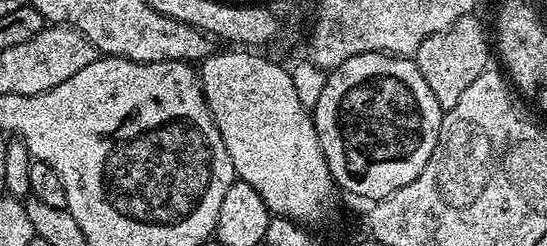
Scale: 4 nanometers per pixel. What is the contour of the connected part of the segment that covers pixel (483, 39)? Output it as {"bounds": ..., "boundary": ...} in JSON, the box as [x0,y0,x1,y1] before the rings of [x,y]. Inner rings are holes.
{"bounds":[415,16,491,111],"boundary":[[[466,16],[455,20],[443,32],[435,36],[427,36],[423,44],[419,44],[415,61],[419,72],[423,72],[423,80],[435,92],[435,100],[439,100],[442,111],[455,108],[459,104],[459,96],[471,85],[471,80],[479,76],[490,65],[491,38],[485,35],[481,22],[477,16]]]}

